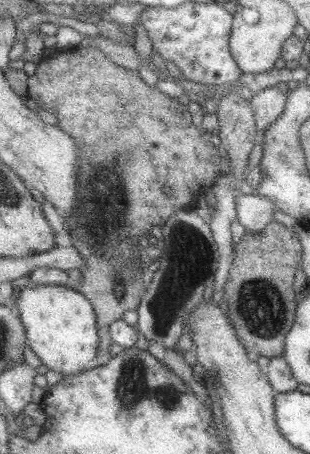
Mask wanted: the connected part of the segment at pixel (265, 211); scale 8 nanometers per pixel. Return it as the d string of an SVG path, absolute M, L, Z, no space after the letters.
M251 194L235 196L235 218L245 231L258 232L273 220L272 214L278 211L269 198Z

